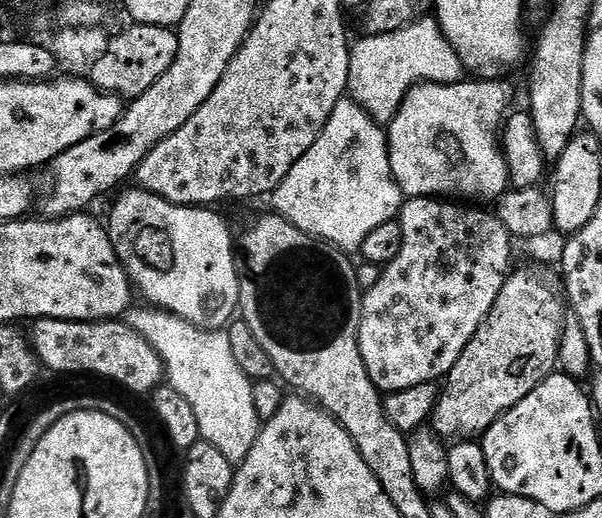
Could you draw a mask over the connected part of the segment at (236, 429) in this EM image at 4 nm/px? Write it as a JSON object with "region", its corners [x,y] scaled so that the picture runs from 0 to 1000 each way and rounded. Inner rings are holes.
{"region":[[[219,591],[209,600],[206,624],[219,637],[226,637],[226,645],[233,645],[233,653],[239,653],[239,660],[246,660],[252,676],[259,676],[259,683],[266,683],[274,739],[291,749],[319,782],[319,793],[326,799],[326,815],[332,820],[336,849],[359,861],[359,869],[365,869],[365,876],[372,876],[372,884],[379,884],[382,896],[390,900],[402,896],[405,884],[412,884],[412,869],[425,861],[432,824],[429,772],[422,766],[425,741],[412,730],[412,722],[405,722],[405,714],[399,714],[374,639],[327,633],[316,622],[306,622],[306,614],[284,602],[274,602],[271,595],[229,593]]]}

